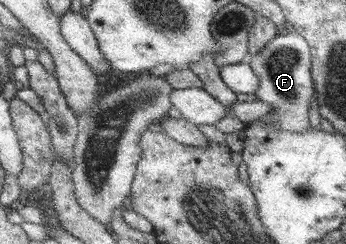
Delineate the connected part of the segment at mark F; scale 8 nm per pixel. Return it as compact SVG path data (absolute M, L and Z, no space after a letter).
M290 29L286 35L277 35L273 40L263 48L263 51L257 55L249 56L248 62L252 66L255 74L259 76L261 82L258 92L255 94L257 99L269 104L272 107L272 112L269 117L261 118L266 120L266 126L272 128L280 128L280 130L288 130L290 133L306 132L310 126L309 122L309 100L311 97L316 97L317 92L314 88L312 76L312 52L311 46L304 36L299 32Z

